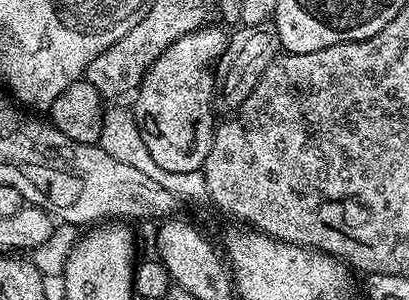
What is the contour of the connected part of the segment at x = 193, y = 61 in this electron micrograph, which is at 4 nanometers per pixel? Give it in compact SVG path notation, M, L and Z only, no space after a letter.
M223 27L220 28L195 28L190 34L178 38L178 42L171 44L156 59L154 66L150 66L134 93L134 111L142 130L142 142L146 142L146 150L150 150L154 162L158 162L158 166L162 166L162 170L167 172L201 171L206 162L206 154L210 154L212 139L218 127L218 120L212 117L212 104L214 108L214 97L218 92L214 69L220 61L220 55L224 53L225 46L228 45L229 38L229 33Z

